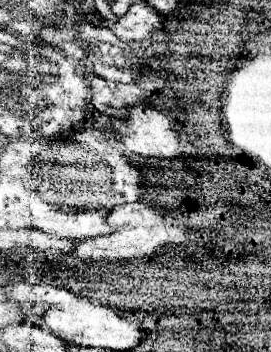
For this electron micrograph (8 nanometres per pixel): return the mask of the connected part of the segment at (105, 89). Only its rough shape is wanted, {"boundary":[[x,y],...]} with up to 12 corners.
{"boundary":[[85,71],[92,90],[91,104],[100,113],[128,117],[139,102],[136,85],[119,84],[111,90]]}

